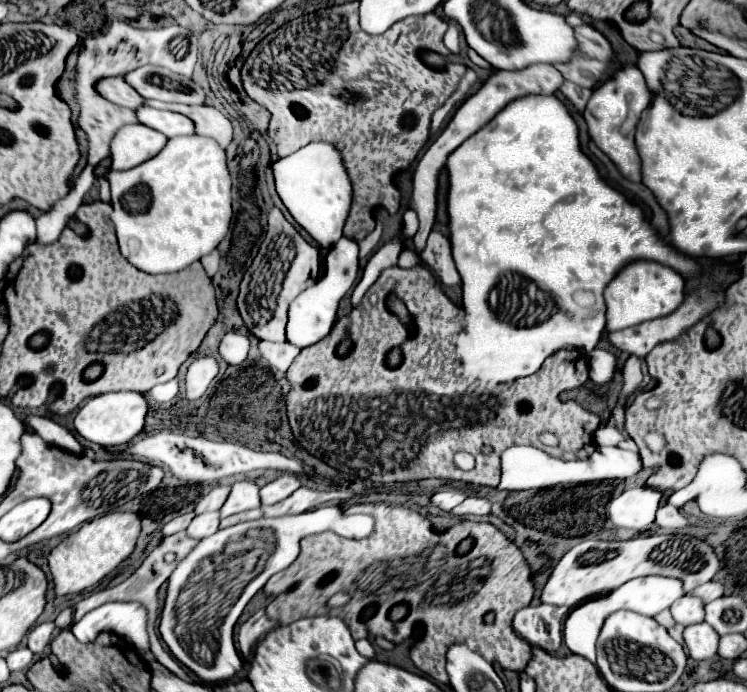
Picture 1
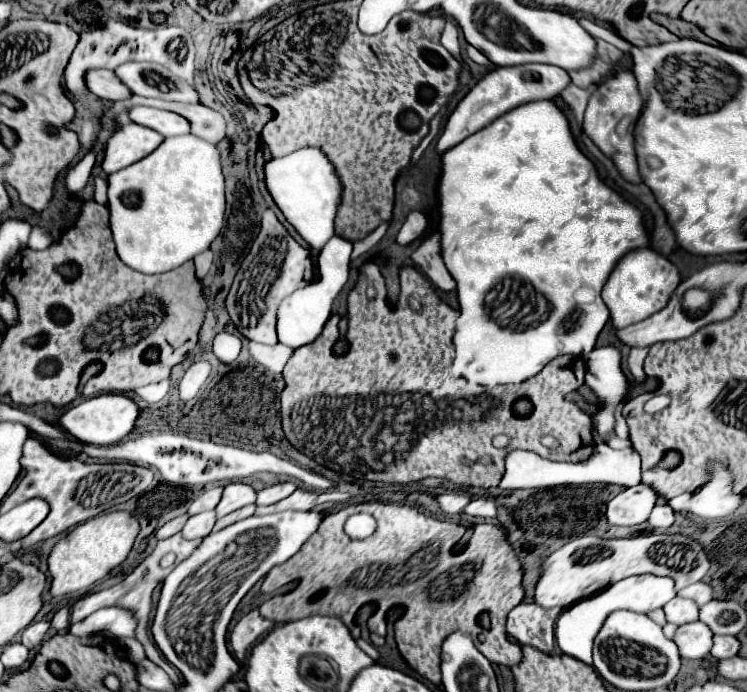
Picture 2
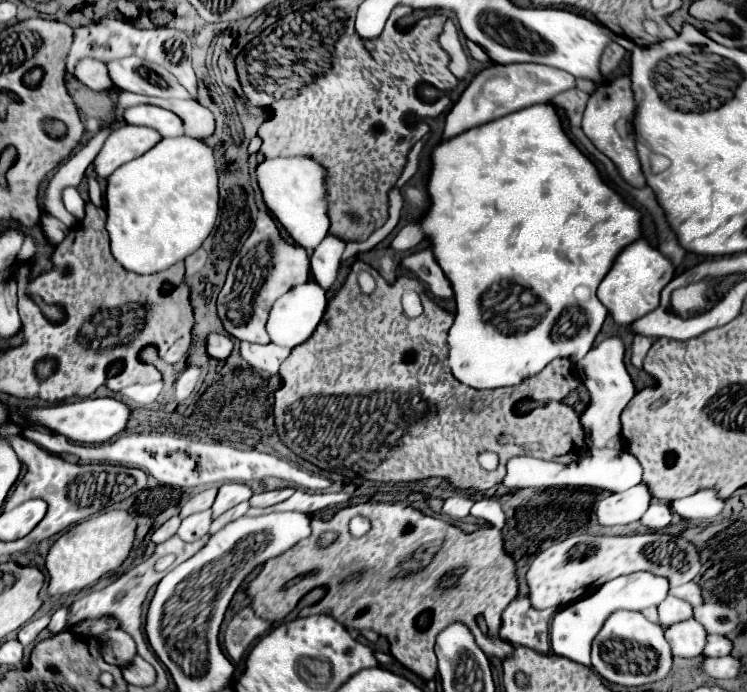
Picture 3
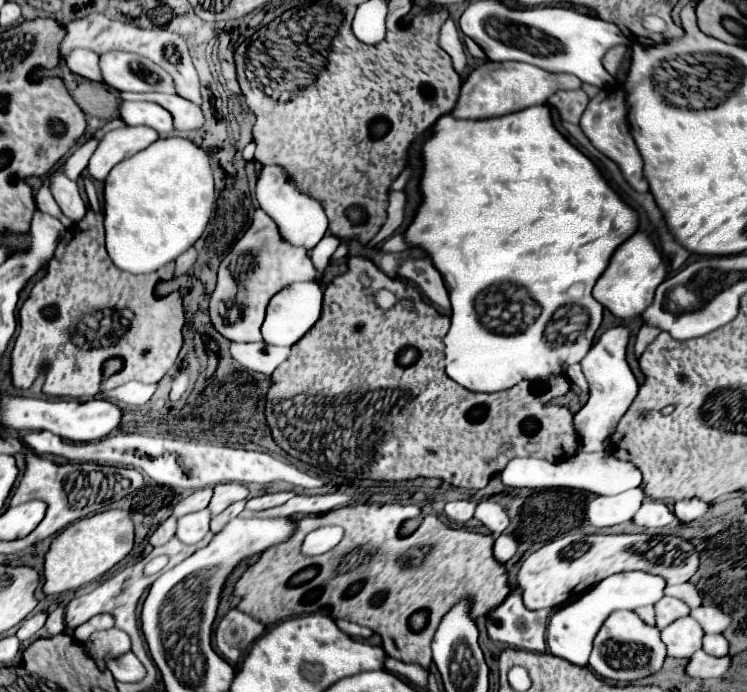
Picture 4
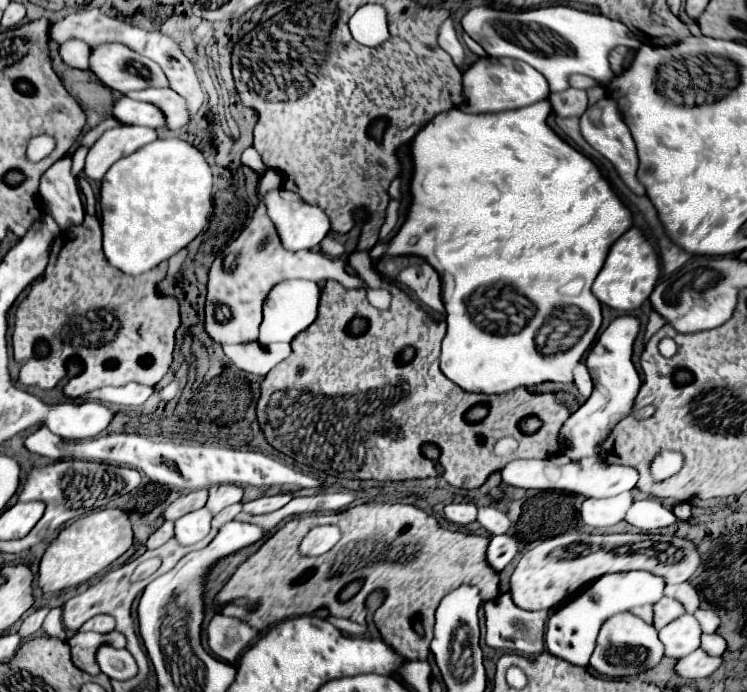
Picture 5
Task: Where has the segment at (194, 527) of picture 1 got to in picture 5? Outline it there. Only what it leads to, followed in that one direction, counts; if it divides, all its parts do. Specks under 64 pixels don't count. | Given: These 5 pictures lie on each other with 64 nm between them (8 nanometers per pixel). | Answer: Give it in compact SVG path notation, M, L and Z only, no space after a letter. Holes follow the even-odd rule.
M208 508L194 510L194 512L176 520L174 538L184 546L186 544L196 544L210 532L210 520L212 520L212 514L208 512Z

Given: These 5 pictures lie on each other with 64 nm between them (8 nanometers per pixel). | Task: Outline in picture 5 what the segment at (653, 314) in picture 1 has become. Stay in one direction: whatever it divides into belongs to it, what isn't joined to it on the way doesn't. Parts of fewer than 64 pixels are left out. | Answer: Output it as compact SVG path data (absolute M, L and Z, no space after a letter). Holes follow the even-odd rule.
M634 226L610 248L606 264L592 284L592 294L602 304L606 304L622 314L630 314L630 312L638 310L650 298L658 278L660 278L660 260L658 260L654 248L650 246L650 242L640 232L640 228Z

